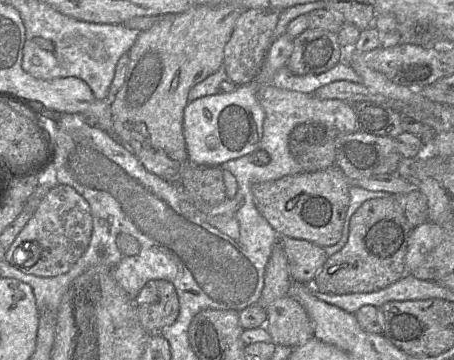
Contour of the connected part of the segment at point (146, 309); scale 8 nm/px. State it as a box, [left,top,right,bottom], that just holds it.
[137,280,179,334]

